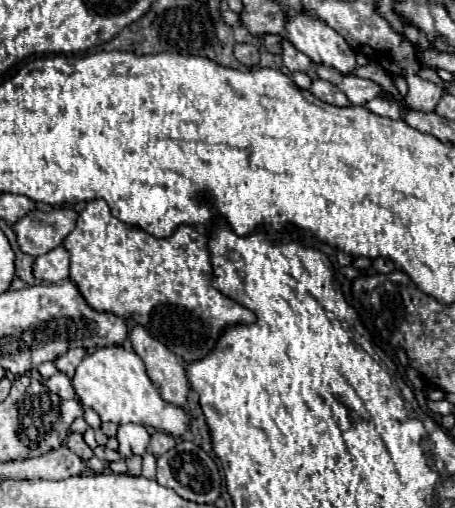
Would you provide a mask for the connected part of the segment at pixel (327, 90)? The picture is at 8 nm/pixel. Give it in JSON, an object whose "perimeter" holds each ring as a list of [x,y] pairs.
{"perimeter":[[[314,80],[310,92],[312,92],[318,100],[322,100],[322,102],[326,102],[326,104],[332,104],[332,106],[348,106],[348,104],[350,104],[348,98],[346,98],[346,94],[342,94],[342,90],[338,90],[338,86],[334,86],[332,82],[324,82],[324,80],[316,82],[316,80]]]}

